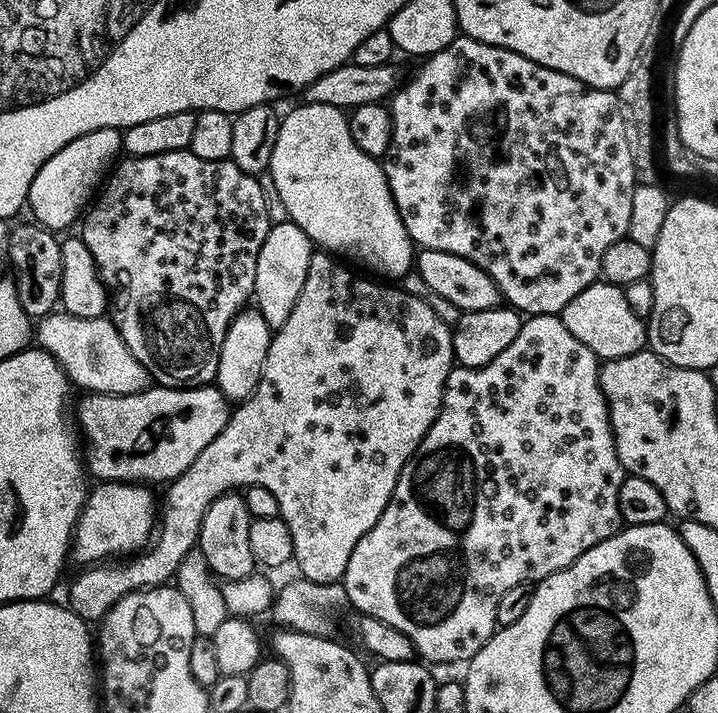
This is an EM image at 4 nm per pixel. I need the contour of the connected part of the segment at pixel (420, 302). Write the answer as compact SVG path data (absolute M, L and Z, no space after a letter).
M313 251L310 258L310 270L306 274L306 282L302 282L298 302L294 306L294 310L290 310L290 318L286 318L286 322L281 328L275 329L270 342L270 350L266 350L266 366L262 366L262 378L258 382L254 394L247 400L237 403L231 409L222 434L218 434L218 438L214 438L214 442L210 442L210 446L206 446L206 450L202 450L202 454L198 454L198 458L194 458L194 462L190 462L188 469L178 479L167 485L168 493L164 496L164 504L162 500L158 508L158 531L155 533L150 547L133 555L127 562L101 562L95 566L85 567L84 573L69 586L66 604L74 614L81 616L85 622L99 622L123 596L129 595L131 592L139 592L141 589L167 585L175 577L179 564L187 552L197 547L202 518L206 514L206 510L210 510L210 506L220 496L235 493L237 490L247 490L254 484L266 486L266 490L270 490L270 494L274 494L274 498L278 498L279 517L286 522L294 542L292 555L294 565L296 564L297 570L300 571L297 573L303 579L321 586L343 581L346 562L350 562L350 554L354 554L354 546L358 546L358 542L362 542L362 534L370 531L374 522L378 522L378 518L382 518L382 510L386 510L386 506L394 494L394 486L398 482L406 462L416 453L416 448L422 442L422 438L426 438L430 426L438 418L444 397L446 378L452 373L454 367L452 328L446 322L442 322L442 318L438 318L438 314L434 314L434 310L430 310L425 297L406 294L403 287L389 286L387 283L377 282L375 279L372 279L373 281L363 280L362 277L355 276L347 266L349 267L347 263L341 262L331 252Z

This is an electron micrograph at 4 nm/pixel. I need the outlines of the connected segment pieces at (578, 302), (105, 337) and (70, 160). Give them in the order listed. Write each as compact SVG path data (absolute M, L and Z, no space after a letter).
M597 282L586 286L578 298L570 298L570 302L559 313L561 322L582 342L582 346L590 346L590 350L601 361L617 360L641 351L646 344L646 324L641 316L634 314L626 303L626 294L619 284Z
M57 310L39 319L36 342L58 361L69 381L75 387L78 385L84 388L83 391L112 395L112 388L120 388L120 376L124 376L124 388L128 388L128 380L132 380L132 388L137 392L143 391L149 385L148 372L140 372L142 364L130 353L116 324L109 317L85 319Z
M119 128L94 130L90 134L82 134L82 138L74 138L74 142L66 142L66 146L58 150L58 154L46 158L42 170L38 170L38 174L34 174L34 182L30 182L26 208L27 211L32 211L31 219L49 230L68 228L75 220L77 223L89 205L93 203L98 189L105 183L106 177L111 173L121 152L122 132Z

